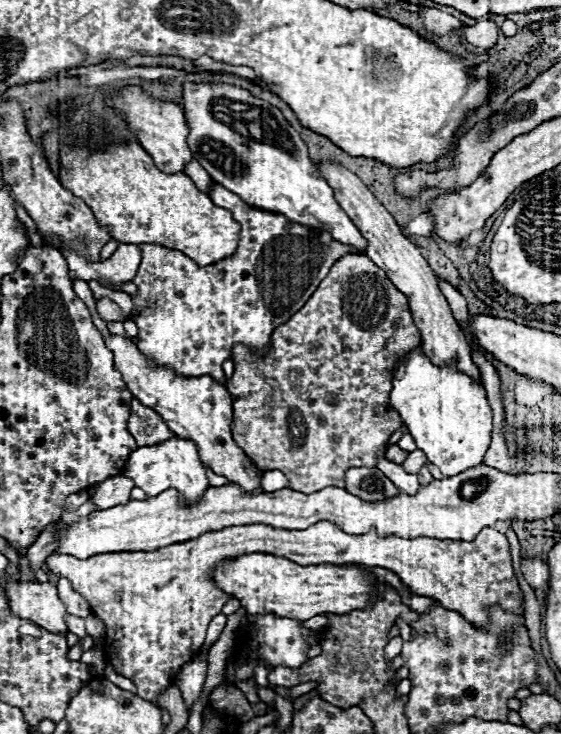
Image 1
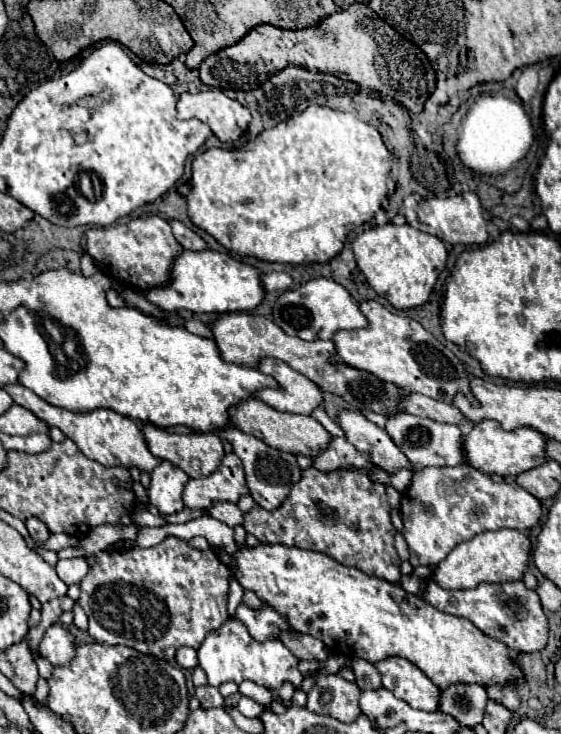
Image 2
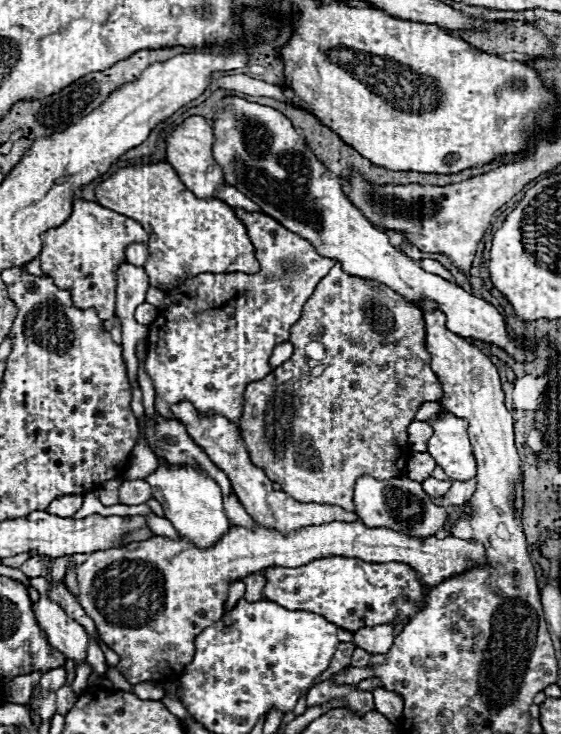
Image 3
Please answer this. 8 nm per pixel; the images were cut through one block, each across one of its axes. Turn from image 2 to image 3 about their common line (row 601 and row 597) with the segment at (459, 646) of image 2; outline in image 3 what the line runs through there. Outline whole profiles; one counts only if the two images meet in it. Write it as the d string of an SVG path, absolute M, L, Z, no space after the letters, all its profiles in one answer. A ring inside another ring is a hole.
M328 556L312 560L298 568L270 566L262 570L266 584L262 598L276 602L288 610L308 610L324 616L338 628L356 632L364 626L396 624L402 618L410 620L422 608L428 590L418 582L416 572L400 562L374 564L358 558Z

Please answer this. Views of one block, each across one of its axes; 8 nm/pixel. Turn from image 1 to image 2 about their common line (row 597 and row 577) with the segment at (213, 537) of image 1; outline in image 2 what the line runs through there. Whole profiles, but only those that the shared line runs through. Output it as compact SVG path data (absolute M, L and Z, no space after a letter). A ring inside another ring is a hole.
M496 530L496 532L482 532L474 536L472 540L460 542L432 572L428 580L420 584L420 590L426 590L426 584L430 580L438 582L446 590L458 590L458 588L476 588L482 582L508 582L508 580L522 580L526 564L530 556L530 540L526 534L518 530ZM166 538L154 548L128 548L120 552L98 552L94 554L96 562L90 564L88 574L80 580L80 606L88 614L90 626L88 634L96 642L104 644L124 644L138 652L152 654L156 658L174 660L174 654L180 646L198 648L204 636L222 626L228 618L228 586L230 570L216 558L214 550L196 550L190 548L184 540Z

